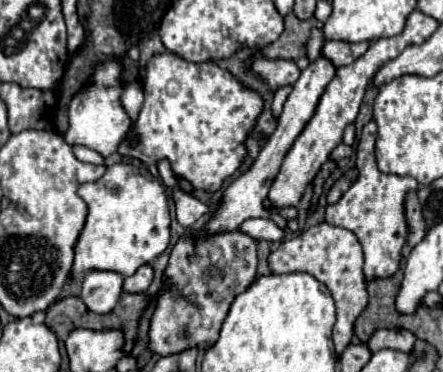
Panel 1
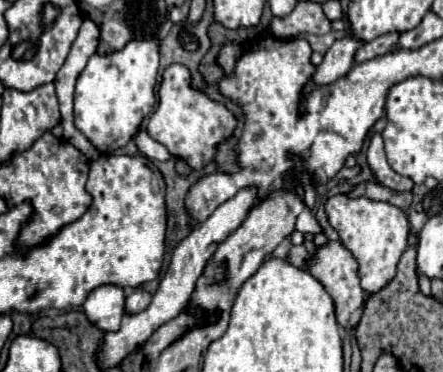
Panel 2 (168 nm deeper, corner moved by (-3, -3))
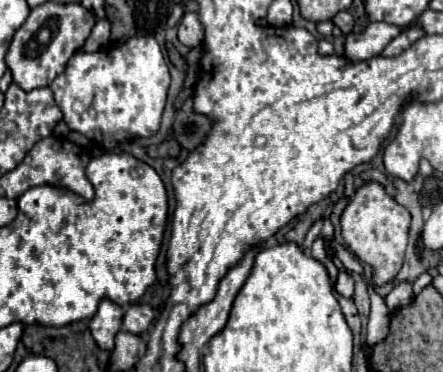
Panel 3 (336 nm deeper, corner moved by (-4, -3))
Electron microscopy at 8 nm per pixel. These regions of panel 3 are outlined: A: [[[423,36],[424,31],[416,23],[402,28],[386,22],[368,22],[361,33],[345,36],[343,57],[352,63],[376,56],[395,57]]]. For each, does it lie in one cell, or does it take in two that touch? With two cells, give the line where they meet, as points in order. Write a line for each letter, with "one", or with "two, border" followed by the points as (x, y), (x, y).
A: two, border (407, 27), (381, 50), (381, 55)

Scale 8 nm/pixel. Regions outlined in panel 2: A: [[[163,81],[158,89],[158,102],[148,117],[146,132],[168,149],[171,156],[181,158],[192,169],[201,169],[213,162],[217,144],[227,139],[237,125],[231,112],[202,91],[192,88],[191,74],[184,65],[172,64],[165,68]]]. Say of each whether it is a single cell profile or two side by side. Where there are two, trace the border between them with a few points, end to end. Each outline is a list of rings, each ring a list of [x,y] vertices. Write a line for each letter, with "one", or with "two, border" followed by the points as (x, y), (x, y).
A: one

